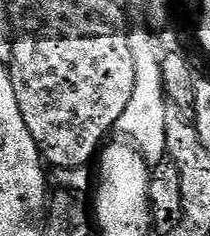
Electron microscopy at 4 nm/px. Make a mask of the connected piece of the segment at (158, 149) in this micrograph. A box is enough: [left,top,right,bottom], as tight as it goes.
[116,27,170,166]

